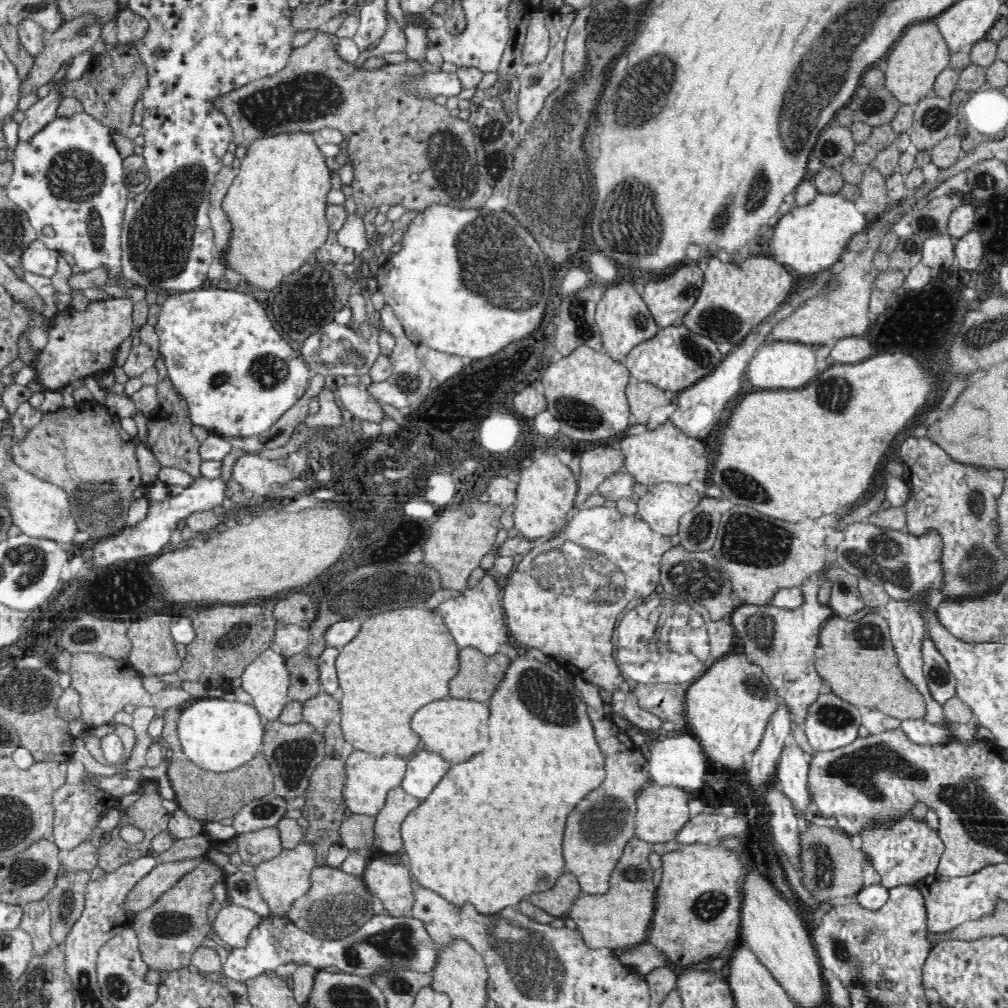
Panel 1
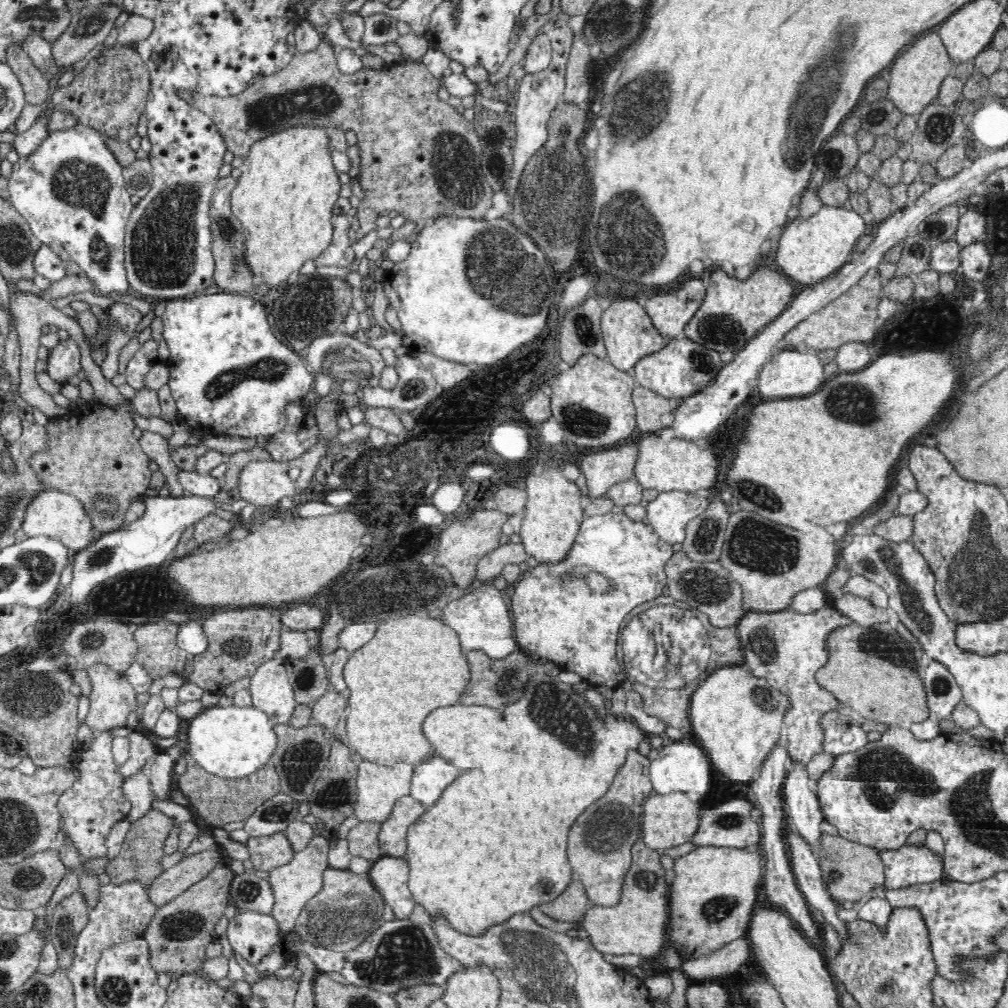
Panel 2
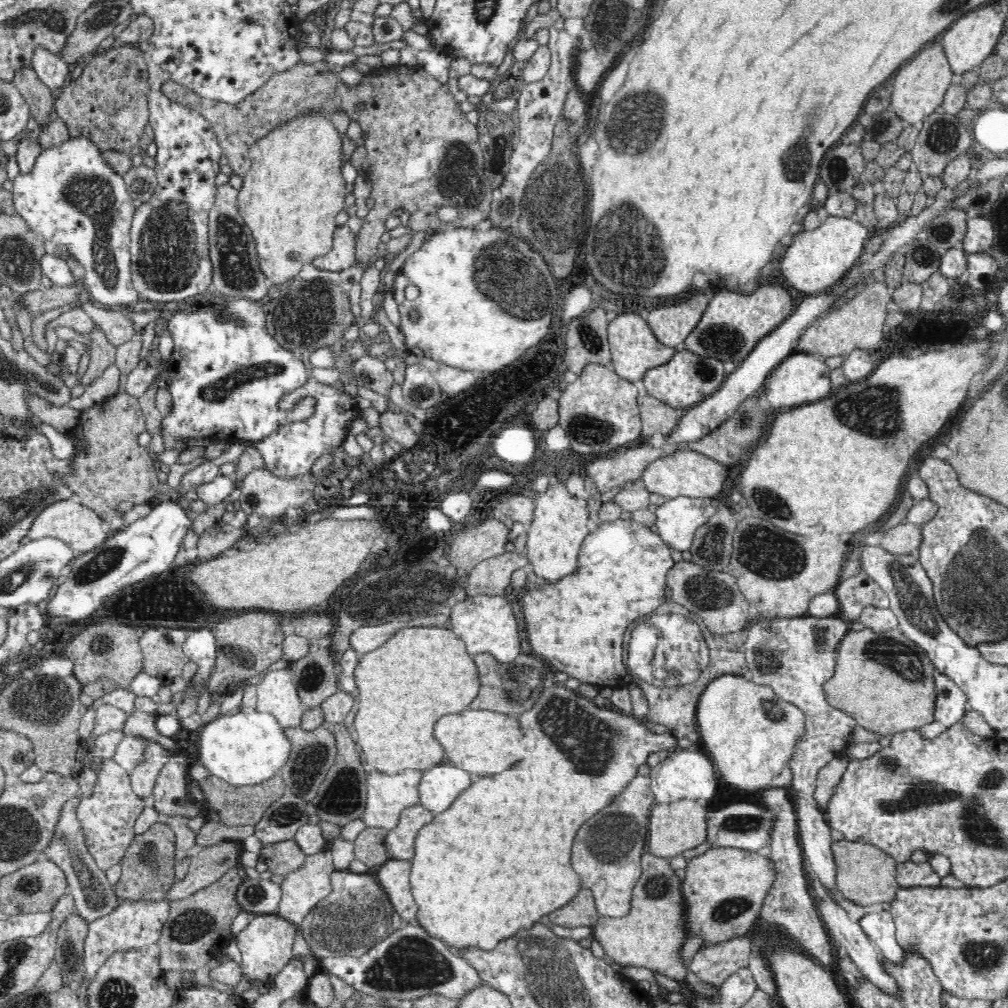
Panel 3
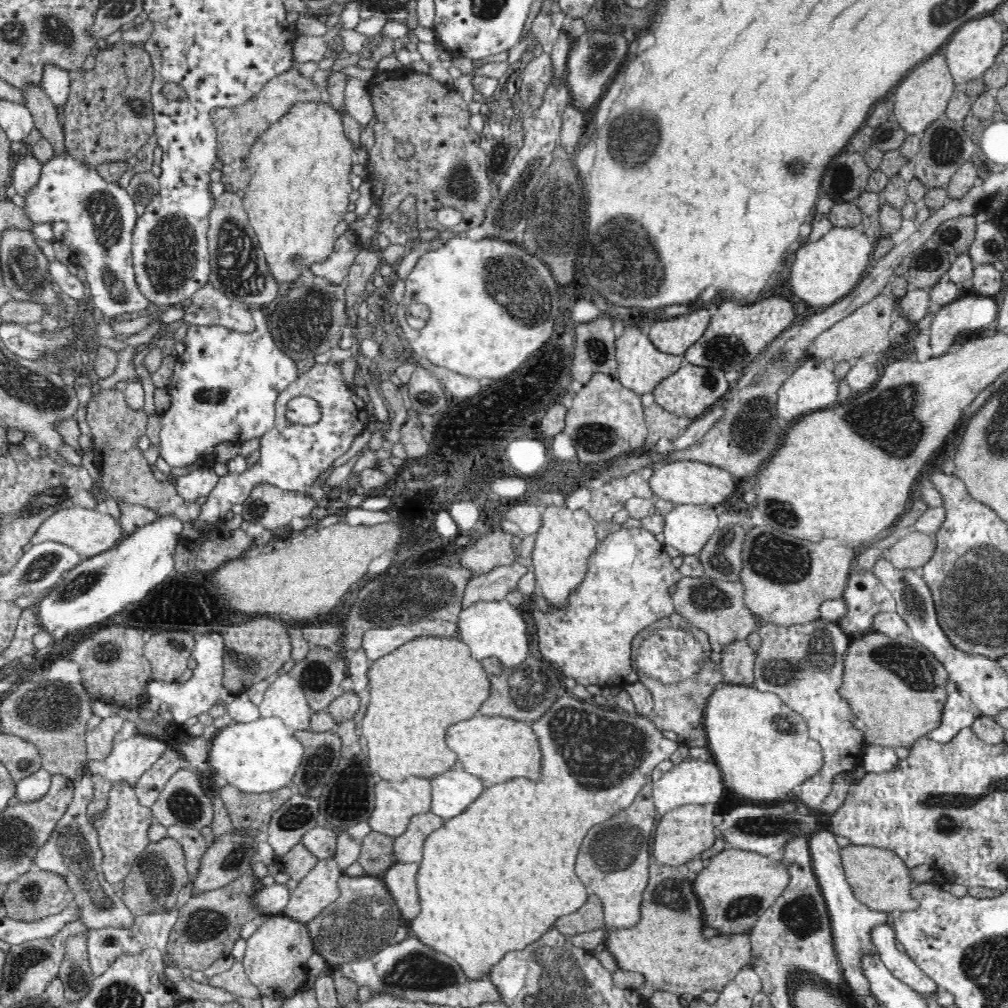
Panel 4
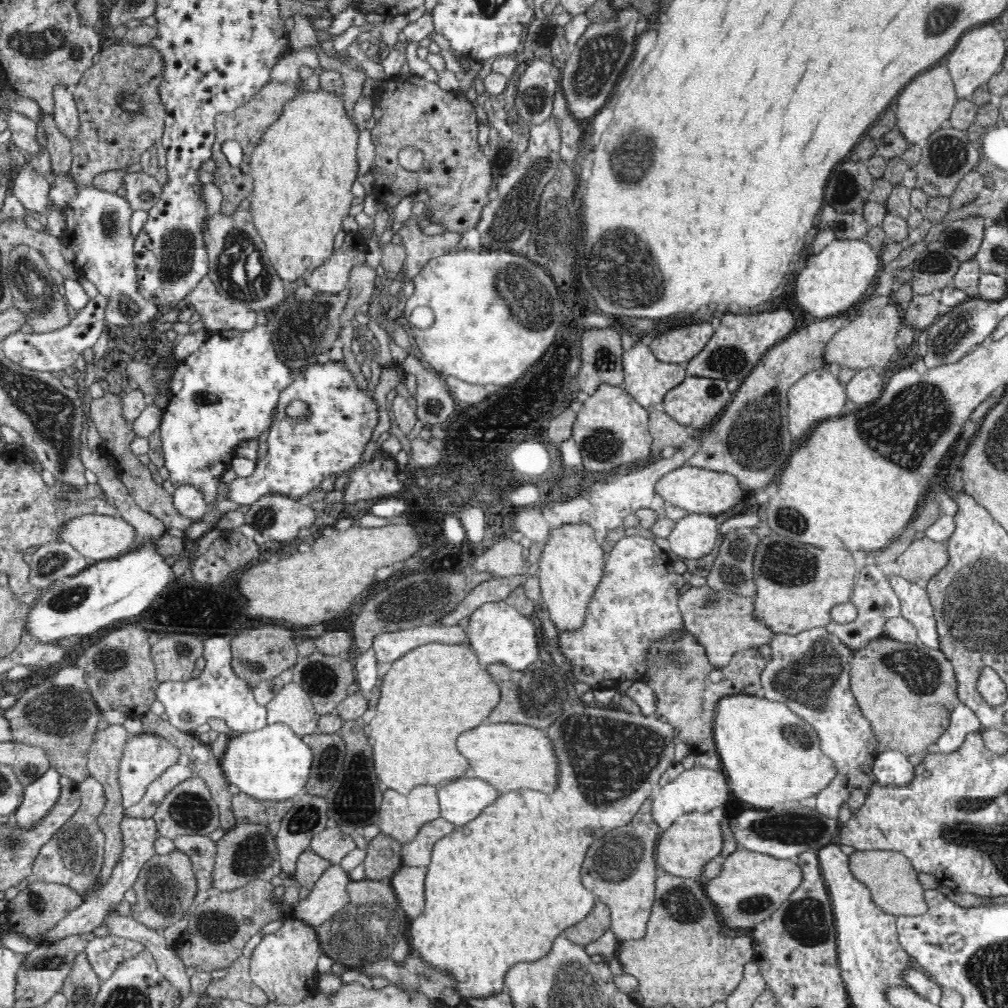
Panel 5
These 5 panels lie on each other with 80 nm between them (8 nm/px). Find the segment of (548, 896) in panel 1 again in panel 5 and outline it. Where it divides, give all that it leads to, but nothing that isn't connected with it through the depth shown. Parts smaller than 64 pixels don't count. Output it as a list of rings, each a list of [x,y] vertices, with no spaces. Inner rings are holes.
[[[596,900],[588,916],[578,924],[574,924],[572,928],[566,928],[562,936],[584,947],[585,944],[600,940],[608,930],[610,930],[610,909],[602,901]]]

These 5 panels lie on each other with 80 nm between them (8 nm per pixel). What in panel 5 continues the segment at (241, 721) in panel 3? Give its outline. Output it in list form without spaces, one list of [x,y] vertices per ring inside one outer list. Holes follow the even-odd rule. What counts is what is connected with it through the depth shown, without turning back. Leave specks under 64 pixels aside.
[[[283,723],[268,724],[265,728],[250,733],[234,733],[222,760],[223,775],[227,782],[237,786],[244,794],[260,800],[284,800],[304,792],[311,778],[313,749],[304,743]]]

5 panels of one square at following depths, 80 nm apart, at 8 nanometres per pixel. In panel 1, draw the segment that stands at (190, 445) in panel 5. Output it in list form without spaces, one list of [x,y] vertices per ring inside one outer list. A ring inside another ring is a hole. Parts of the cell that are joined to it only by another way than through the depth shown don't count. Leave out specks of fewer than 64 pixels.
[[[209,284],[205,287],[191,289],[190,292],[170,292],[169,298],[160,307],[158,321],[155,324],[159,342],[159,355],[164,357],[164,363],[168,369],[168,377],[171,380],[171,384],[173,384],[173,388],[175,388],[175,392],[185,400],[189,419],[194,425],[202,426],[209,432],[224,436],[238,436],[243,439],[248,436],[254,436],[254,434],[260,434],[272,428],[272,425],[280,420],[280,416],[286,410],[290,410],[290,407],[294,406],[298,400],[302,399],[302,396],[308,390],[312,378],[308,366],[302,357],[296,355],[296,351],[288,345],[288,342],[274,330],[272,322],[268,320],[268,314],[264,310],[264,306],[256,304],[256,302],[258,300],[254,300],[252,294],[248,294],[248,290],[244,290],[244,288]]]

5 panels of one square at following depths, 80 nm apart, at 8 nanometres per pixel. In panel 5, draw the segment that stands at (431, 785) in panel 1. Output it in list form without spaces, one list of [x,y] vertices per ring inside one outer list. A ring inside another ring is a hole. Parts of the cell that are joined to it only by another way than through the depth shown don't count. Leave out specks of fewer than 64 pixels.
[[[472,774],[438,786],[440,816],[453,825],[474,820],[482,812],[482,808],[486,808],[498,796],[498,792],[490,784],[470,776]]]

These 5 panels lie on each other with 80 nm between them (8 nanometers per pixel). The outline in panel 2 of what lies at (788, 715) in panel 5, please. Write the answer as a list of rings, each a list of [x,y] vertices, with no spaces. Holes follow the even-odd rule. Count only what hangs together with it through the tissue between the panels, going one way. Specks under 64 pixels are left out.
[[[744,662],[744,664],[722,665],[714,669],[714,672],[701,681],[698,688],[691,693],[690,702],[688,715],[693,737],[707,754],[712,767],[718,768],[718,772],[724,772],[734,782],[744,782],[746,785],[750,783],[759,774],[767,760],[766,756],[784,736],[787,699],[775,691],[768,681],[750,673]]]

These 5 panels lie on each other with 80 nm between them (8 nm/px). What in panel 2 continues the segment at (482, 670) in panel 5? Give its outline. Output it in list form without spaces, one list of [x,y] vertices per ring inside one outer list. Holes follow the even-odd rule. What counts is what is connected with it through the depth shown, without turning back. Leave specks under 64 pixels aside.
[[[408,614],[408,616],[402,616],[402,618],[378,620],[378,624],[375,624],[371,637],[360,645],[359,648],[350,651],[350,658],[348,658],[348,662],[344,664],[344,681],[346,681],[348,689],[350,689],[350,697],[348,697],[347,700],[347,710],[345,713],[347,717],[346,730],[348,731],[348,745],[356,755],[362,756],[369,761],[376,761],[378,764],[388,764],[390,760],[402,760],[414,766],[416,763],[425,759],[422,758],[422,756],[432,756],[430,742],[426,740],[426,736],[422,736],[423,732],[420,731],[420,725],[423,724],[424,718],[426,718],[427,714],[430,714],[434,708],[438,708],[438,706],[458,704],[460,698],[463,696],[462,692],[464,692],[468,680],[470,680],[470,667],[468,667],[466,654],[460,646],[455,630],[450,628],[450,625],[448,625],[443,618],[432,618],[429,615],[423,614]]]

